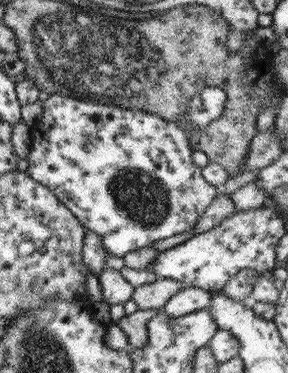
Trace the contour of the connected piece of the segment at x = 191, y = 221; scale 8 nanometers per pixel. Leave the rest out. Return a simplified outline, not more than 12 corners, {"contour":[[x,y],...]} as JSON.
{"contour":[[51,94],[26,172],[107,254],[191,230],[216,187],[183,122]]}

